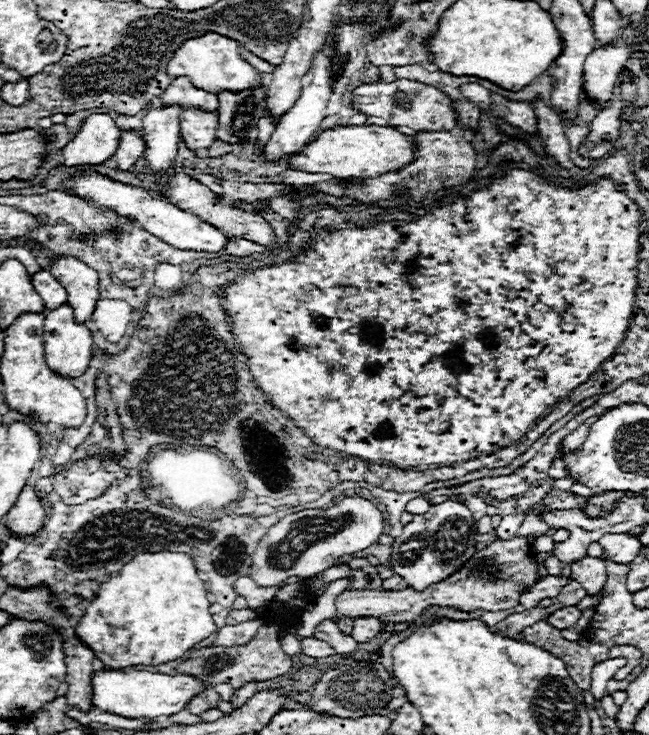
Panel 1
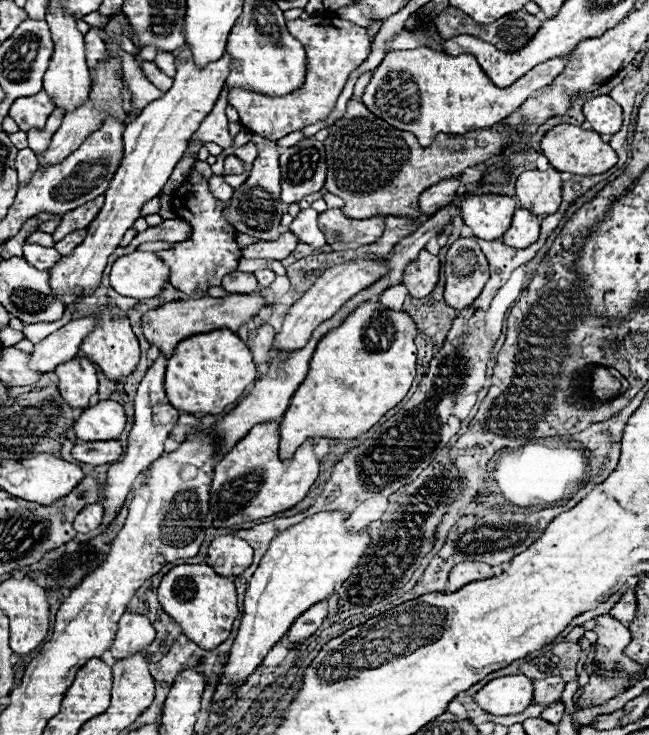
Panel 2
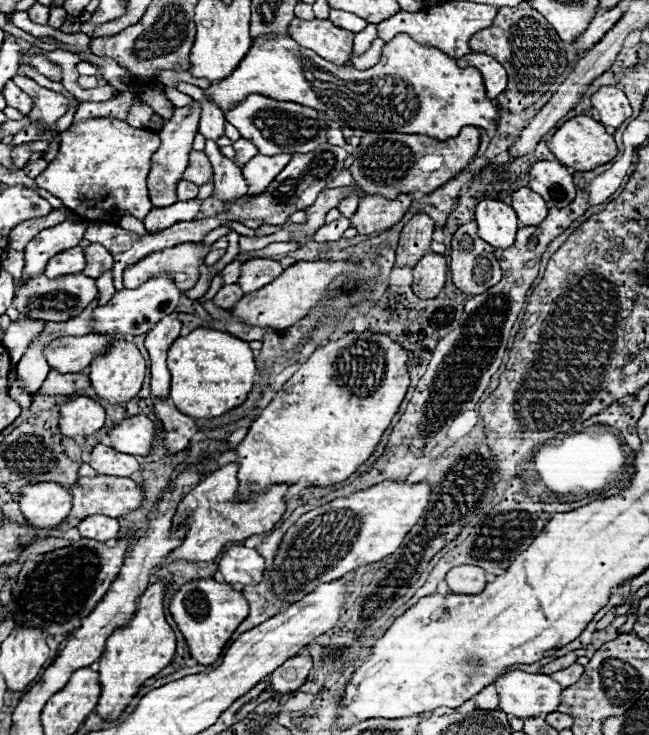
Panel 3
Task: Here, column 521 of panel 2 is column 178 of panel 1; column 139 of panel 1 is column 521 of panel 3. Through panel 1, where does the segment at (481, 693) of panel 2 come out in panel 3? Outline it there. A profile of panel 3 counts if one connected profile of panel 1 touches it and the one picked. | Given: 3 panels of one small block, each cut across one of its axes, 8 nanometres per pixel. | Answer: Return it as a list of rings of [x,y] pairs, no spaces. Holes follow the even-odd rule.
[[[522,670],[508,672],[496,682],[500,710],[518,718],[536,718],[556,712],[562,700],[562,686],[548,674],[528,674]]]

